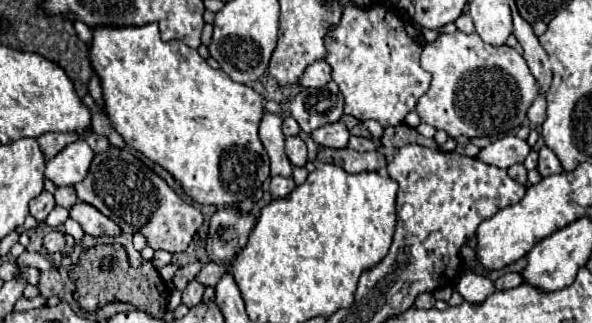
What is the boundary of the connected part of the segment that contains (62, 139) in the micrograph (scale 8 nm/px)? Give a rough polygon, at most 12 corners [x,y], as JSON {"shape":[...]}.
{"shape":[[45,133],[37,139],[45,161],[65,145],[79,139],[77,133]]}

